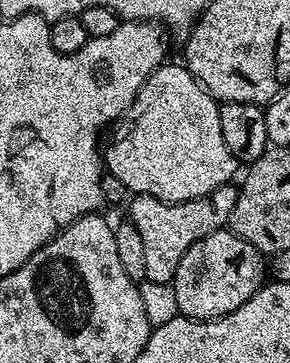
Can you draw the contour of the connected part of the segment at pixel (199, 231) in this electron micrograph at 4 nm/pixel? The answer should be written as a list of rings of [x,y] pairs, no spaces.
[[[229,183],[210,191],[205,197],[171,203],[154,199],[154,195],[135,194],[127,206],[127,216],[142,238],[146,262],[144,280],[171,283],[178,271],[178,263],[182,263],[182,255],[186,255],[188,248],[206,235],[221,232],[231,222],[237,192],[237,186]]]

